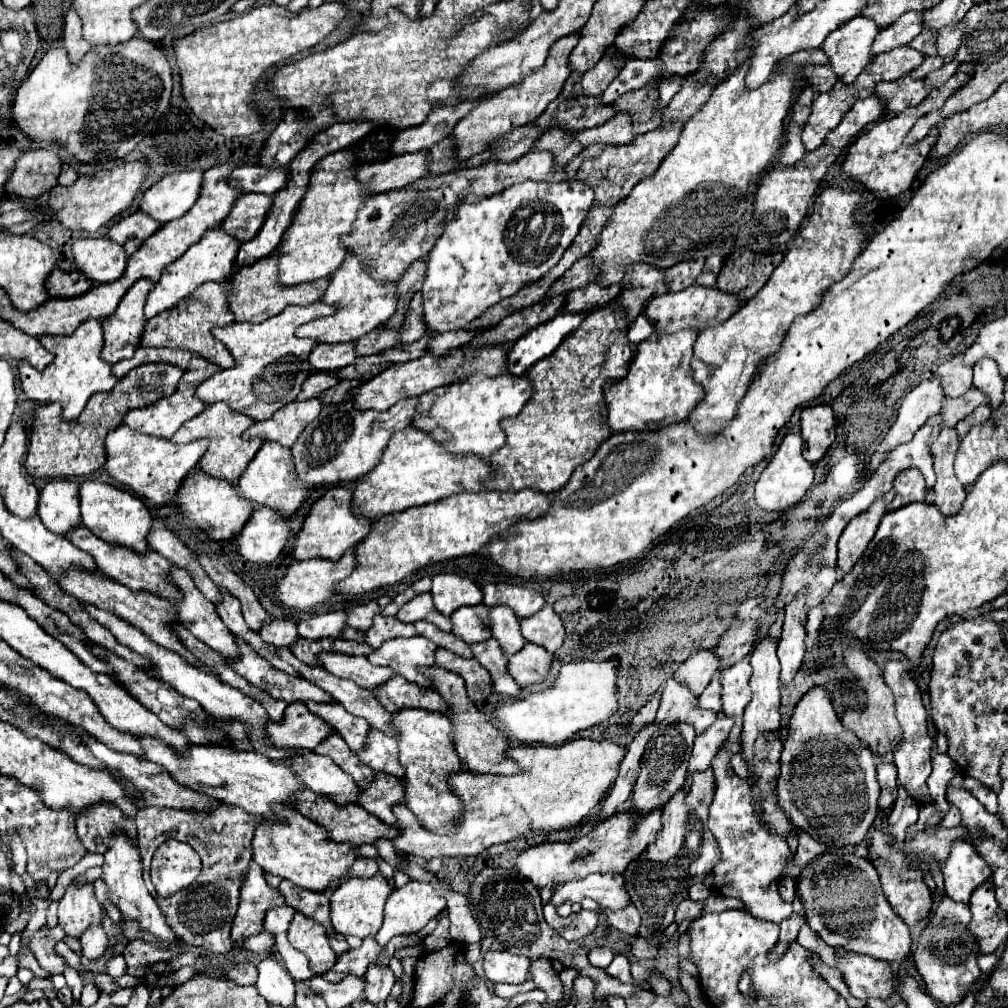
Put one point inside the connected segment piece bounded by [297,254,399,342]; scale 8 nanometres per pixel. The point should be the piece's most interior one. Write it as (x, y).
(362, 303)

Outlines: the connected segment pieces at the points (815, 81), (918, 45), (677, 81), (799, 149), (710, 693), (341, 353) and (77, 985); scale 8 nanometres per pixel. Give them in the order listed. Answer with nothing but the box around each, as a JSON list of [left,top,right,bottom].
[[803,64,839,92],[911,28,937,56],[659,76,681,108],[779,120,807,166],[699,676,721,712],[309,342,357,372],[64,963,83,1002]]

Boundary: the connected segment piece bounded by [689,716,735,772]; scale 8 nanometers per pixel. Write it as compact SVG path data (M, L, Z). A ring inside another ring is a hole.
M719 716L703 734L695 738L693 754L689 760L689 772L705 770L711 766L711 760L727 740L731 728L733 728L733 716Z

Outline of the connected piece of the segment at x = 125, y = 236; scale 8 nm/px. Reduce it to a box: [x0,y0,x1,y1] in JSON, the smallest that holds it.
[107,212,161,244]

